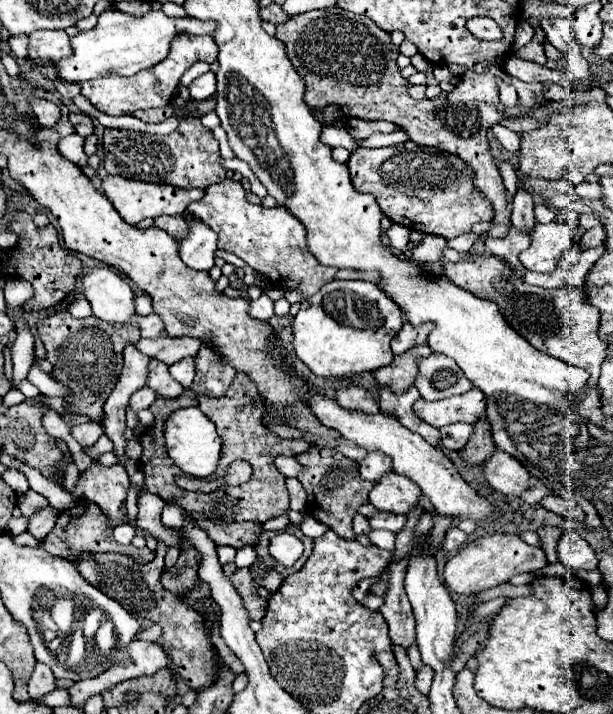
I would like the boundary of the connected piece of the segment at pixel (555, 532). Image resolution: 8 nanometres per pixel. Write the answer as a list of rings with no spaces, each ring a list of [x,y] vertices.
[[[542,526],[542,528],[538,528],[538,530],[536,530],[540,543],[542,544],[542,548],[546,548],[548,562],[556,562],[556,560],[558,560],[556,546],[558,546],[558,540],[560,540],[562,532],[564,532],[564,530],[554,528],[554,526]]]

